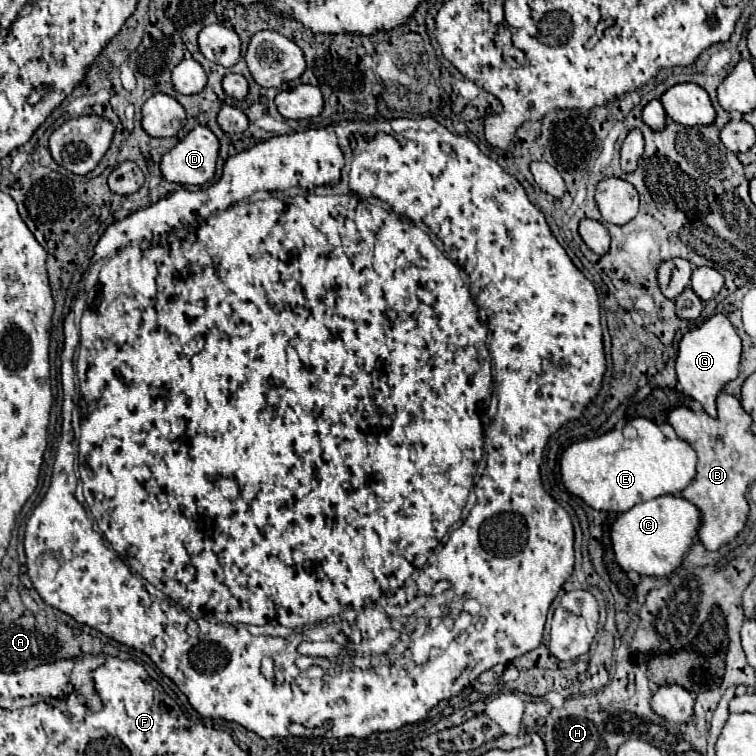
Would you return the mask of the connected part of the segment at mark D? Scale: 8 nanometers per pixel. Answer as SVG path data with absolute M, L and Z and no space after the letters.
M195 126L175 148L163 154L161 174L169 182L201 186L213 178L217 156L217 136L205 126Z

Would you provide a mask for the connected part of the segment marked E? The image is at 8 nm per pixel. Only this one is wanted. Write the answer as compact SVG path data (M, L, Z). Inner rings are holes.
M633 418L629 422L637 428L637 438L629 440L621 430L609 430L597 438L573 442L561 454L561 482L595 510L627 512L643 500L683 490L695 478L697 456L689 442L669 440L655 422L647 418Z

